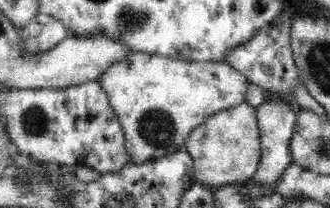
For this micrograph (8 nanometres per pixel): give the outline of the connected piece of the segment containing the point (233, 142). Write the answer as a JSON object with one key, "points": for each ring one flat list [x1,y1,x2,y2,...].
{"points":[[247,102,223,109,205,119,203,125,195,127,184,145,194,163,195,179,204,186,234,187,235,183,251,180,261,159,257,112]]}

